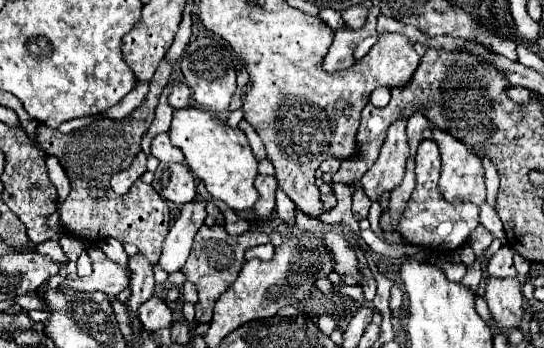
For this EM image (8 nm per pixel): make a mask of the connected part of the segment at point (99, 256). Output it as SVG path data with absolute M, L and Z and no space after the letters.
M89 248L87 250L91 261L93 272L89 277L81 277L81 279L67 279L67 277L61 277L61 275L55 275L51 277L39 291L45 291L45 289L57 289L61 285L67 285L75 291L103 291L107 293L109 297L115 297L119 295L123 289L127 289L127 281L131 277L131 269L129 267L123 267L123 265L117 265L113 261L109 261L101 248Z

